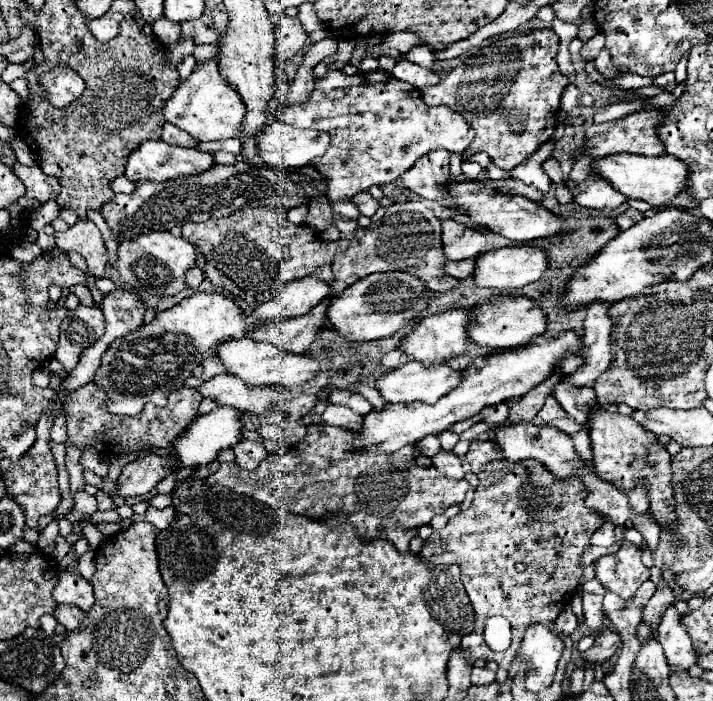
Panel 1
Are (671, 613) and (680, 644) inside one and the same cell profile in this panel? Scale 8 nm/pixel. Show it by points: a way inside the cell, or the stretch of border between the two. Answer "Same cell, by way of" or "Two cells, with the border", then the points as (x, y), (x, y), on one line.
Same cell, by way of (674, 629)

